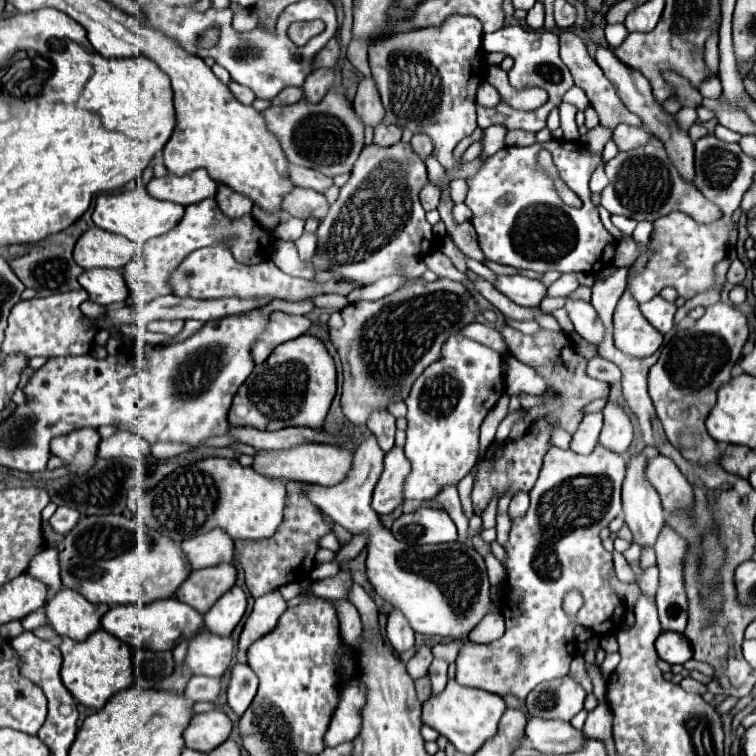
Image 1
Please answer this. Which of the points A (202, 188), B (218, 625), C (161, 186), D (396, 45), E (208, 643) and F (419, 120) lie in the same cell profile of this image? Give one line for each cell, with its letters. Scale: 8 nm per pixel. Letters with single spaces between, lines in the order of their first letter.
A C
B
D F
E

